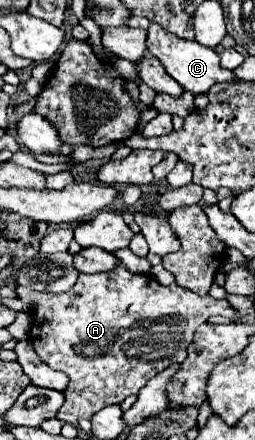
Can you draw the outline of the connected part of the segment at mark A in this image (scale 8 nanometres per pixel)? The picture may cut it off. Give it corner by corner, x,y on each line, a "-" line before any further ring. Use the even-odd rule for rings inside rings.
123,264
105,274
79,274
75,286
63,294
39,294
26,286
16,287
17,297
33,308
33,323
29,338
37,356
51,368
63,370
69,376
69,386
63,392
65,404
57,418
61,422
77,424
79,418
91,420
103,406
121,404
127,396
139,390
169,364
181,364
187,358
187,346
193,332
207,322
209,316
221,314
229,320
235,312
227,300
215,300
205,294
199,296
177,284
163,286
149,274
131,274

